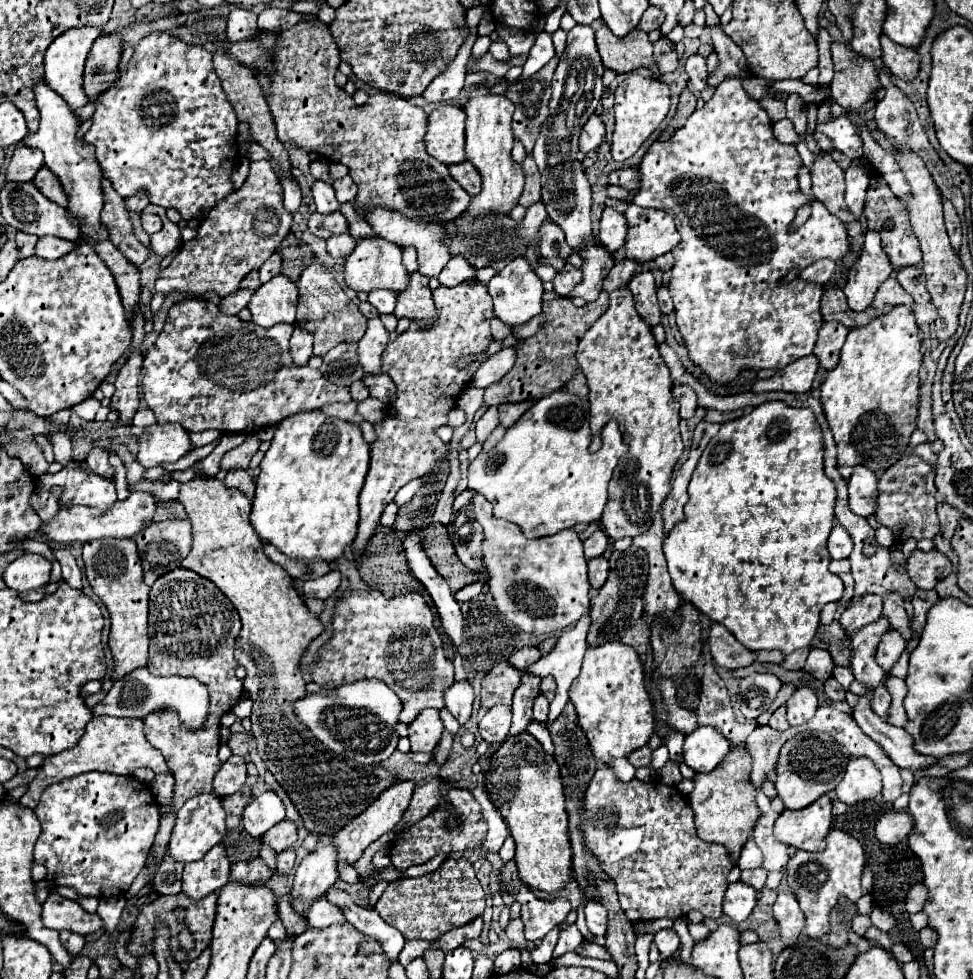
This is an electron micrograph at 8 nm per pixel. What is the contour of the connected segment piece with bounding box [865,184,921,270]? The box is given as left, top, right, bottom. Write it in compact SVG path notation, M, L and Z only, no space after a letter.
M871 184L869 186L867 200L865 200L865 216L867 216L867 226L881 234L883 250L887 252L887 256L889 256L895 270L905 268L905 266L917 266L921 262L919 242L913 236L913 230L909 226L905 206L893 196L893 192L891 192L891 188L887 184Z

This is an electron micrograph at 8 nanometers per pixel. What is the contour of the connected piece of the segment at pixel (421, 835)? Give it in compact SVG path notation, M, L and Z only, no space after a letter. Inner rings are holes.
M453 788L447 794L447 800L455 808L457 816L461 818L461 826L457 826L453 830L447 830L445 828L445 812L433 812L433 814L421 818L413 828L409 828L409 832L399 836L389 846L389 856L391 856L393 866L397 870L405 870L405 868L409 868L413 864L425 864L427 860L435 858L437 854L447 854L451 850L467 850L467 848L481 848L483 846L487 826L481 820L481 808L475 802L473 794L467 788Z

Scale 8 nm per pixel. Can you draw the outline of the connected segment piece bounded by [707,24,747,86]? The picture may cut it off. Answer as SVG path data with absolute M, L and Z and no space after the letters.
M721 24L715 26L707 26L709 34L713 38L713 48L719 56L719 66L713 74L709 74L709 86L717 86L719 82L723 82L729 76L741 76L747 72L747 64L745 64L745 56L741 52L741 48L729 38L725 36Z

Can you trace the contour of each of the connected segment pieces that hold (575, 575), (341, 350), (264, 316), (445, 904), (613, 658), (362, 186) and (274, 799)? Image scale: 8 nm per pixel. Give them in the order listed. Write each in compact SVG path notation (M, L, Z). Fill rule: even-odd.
M475 494L473 512L483 526L483 564L489 574L487 586L493 594L497 610L527 634L551 634L575 624L589 610L587 566L583 542L573 528L557 532L555 538L543 536L529 540L517 524L509 524L491 514L489 502Z
M339 344L327 352L321 364L321 374L337 386L351 386L365 376L365 370L357 362L357 344Z
M277 274L273 280L261 284L255 290L249 310L253 322L263 328L275 326L279 322L293 324L297 310L297 286L283 274Z
M449 858L435 874L391 882L377 900L375 910L389 926L397 928L406 940L437 940L441 934L465 926L481 916L485 910L485 892L481 890L469 861Z
M623 642L587 648L577 680L569 688L579 724L597 760L609 762L647 744L653 734L653 706L643 686L643 662L633 646Z
M195 10L191 14L199 18L197 26L203 28L205 34L231 58L251 68L257 76L269 78L271 84L267 104L275 120L279 140L283 144L295 144L307 152L317 152L325 162L339 162L349 168L349 176L359 188L353 208L361 218L365 218L365 214L377 206L395 210L411 220L421 222L449 222L465 212L471 196L449 176L445 164L437 162L433 156L425 152L423 136L427 114L421 108L409 104L405 98L387 92L373 94L373 98L369 98L367 104L355 106L353 98L333 80L335 70L339 66L339 48L331 38L329 26L323 24L319 18L305 14L303 20L299 20L295 26L287 30L257 32L253 38L231 42L227 38L227 18L223 14L217 14L215 10Z
M271 790L255 796L243 812L243 828L251 836L263 836L281 820L285 820L285 804Z

